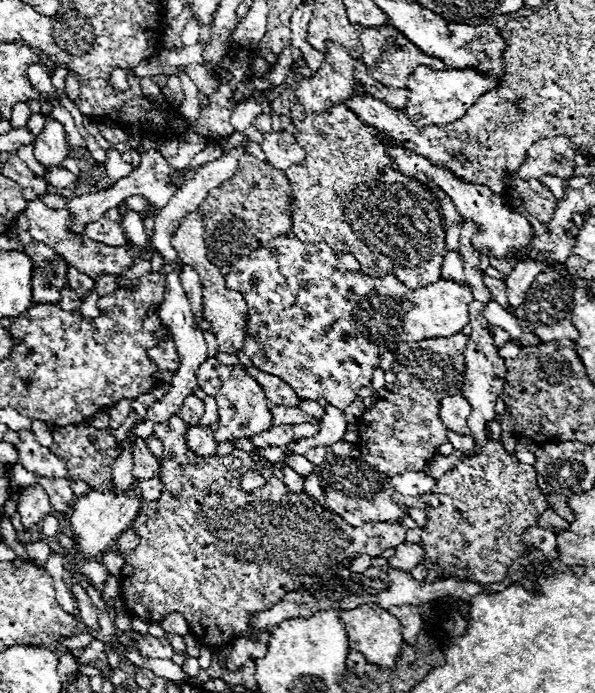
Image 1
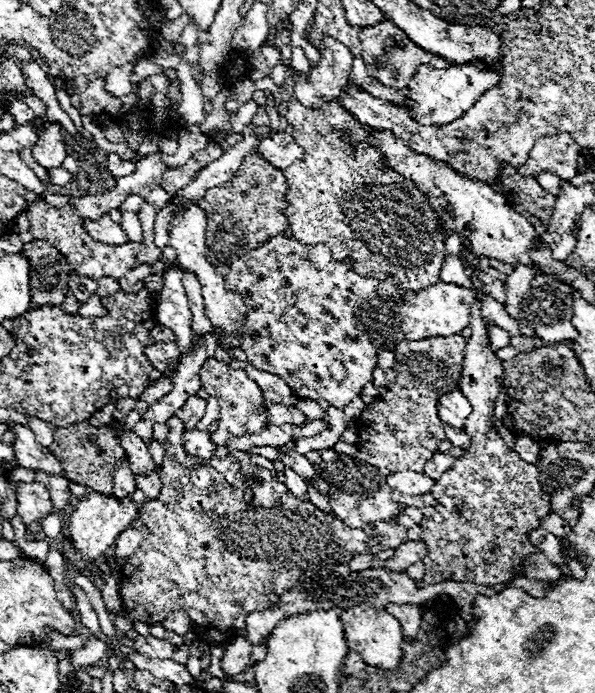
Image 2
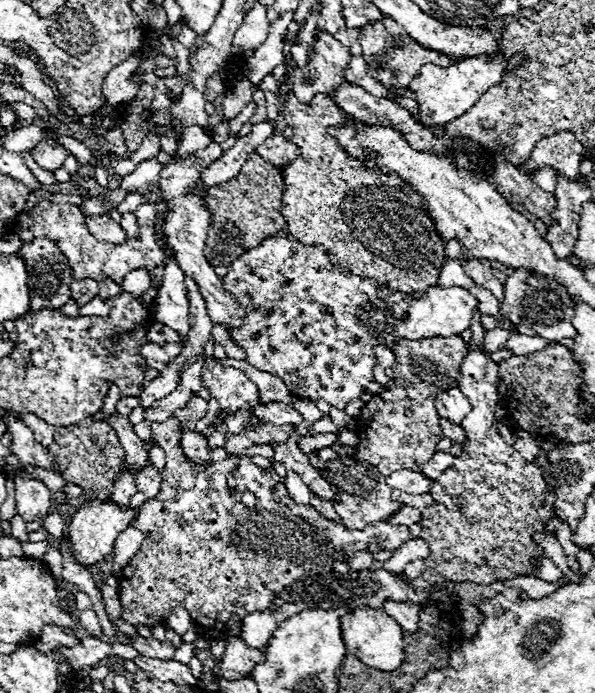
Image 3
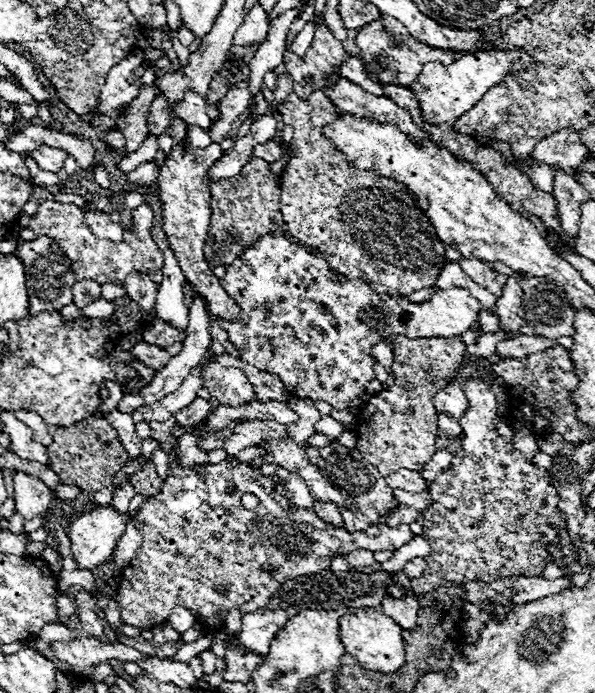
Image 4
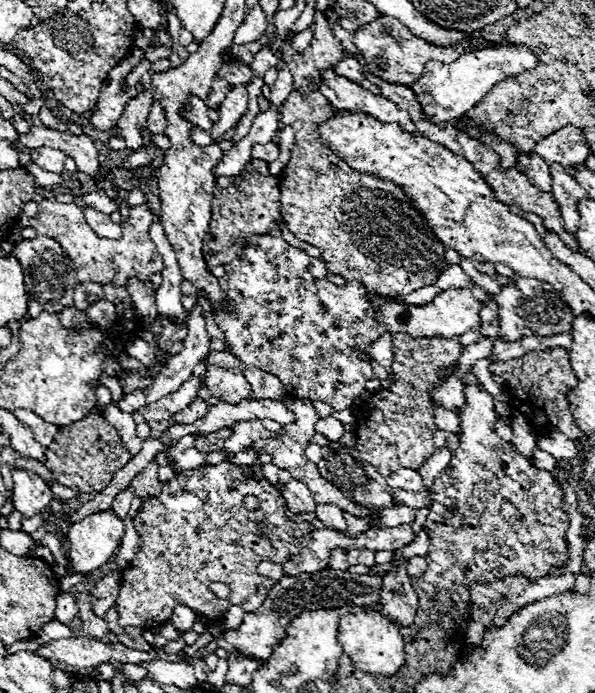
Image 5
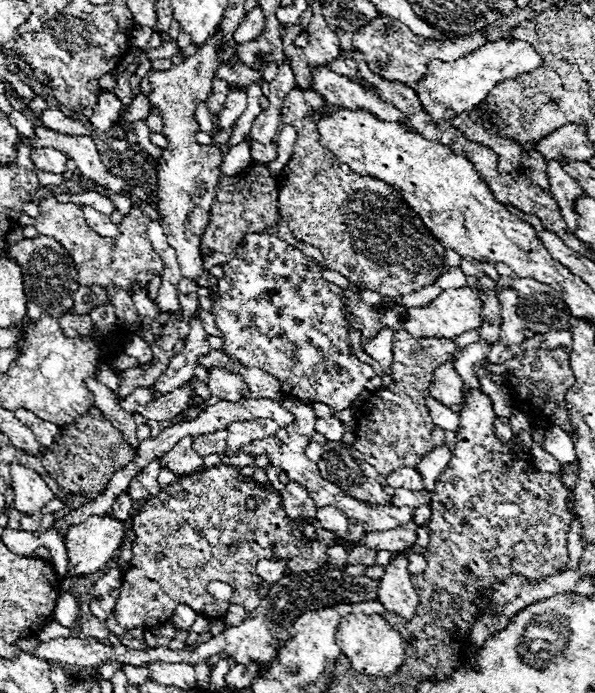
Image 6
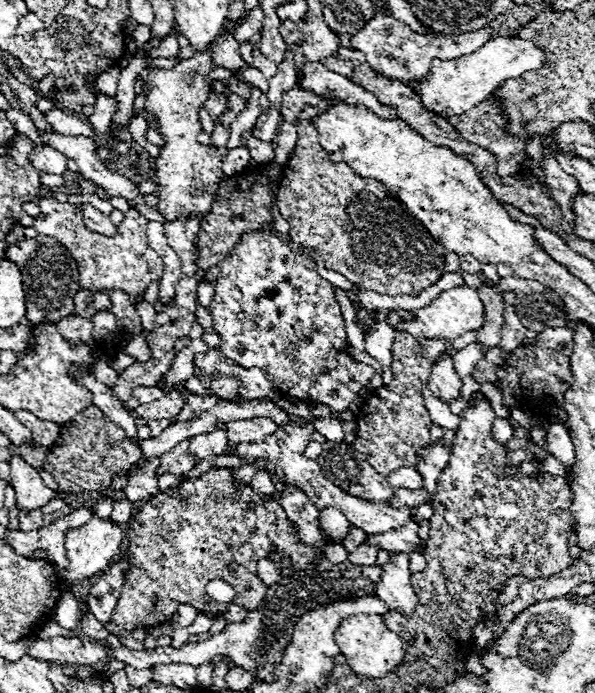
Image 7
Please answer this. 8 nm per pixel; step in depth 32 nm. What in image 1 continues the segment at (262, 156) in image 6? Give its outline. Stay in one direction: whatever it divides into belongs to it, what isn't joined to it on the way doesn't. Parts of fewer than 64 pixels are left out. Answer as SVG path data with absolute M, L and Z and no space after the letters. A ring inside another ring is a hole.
M288 132L264 134L264 142L260 148L266 154L266 160L278 170L286 170L292 164L300 164L306 158L306 152L302 150L302 146Z

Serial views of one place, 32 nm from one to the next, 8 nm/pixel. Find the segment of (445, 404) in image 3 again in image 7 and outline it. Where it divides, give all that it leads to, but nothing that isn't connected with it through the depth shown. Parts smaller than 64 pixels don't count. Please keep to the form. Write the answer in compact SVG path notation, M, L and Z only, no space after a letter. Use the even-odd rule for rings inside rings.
M444 356L444 358L440 358L440 360L434 364L434 368L432 368L432 372L430 372L430 382L428 382L428 386L430 386L430 390L432 390L436 396L440 396L440 398L444 398L444 400L448 400L448 402L454 402L456 396L460 396L462 380L460 380L460 376L458 376L456 370L454 370L454 360L452 360L452 356Z

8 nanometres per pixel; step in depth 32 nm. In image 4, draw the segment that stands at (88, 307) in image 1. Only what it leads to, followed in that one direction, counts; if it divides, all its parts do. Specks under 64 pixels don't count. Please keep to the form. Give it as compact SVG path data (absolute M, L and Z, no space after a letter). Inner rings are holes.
M100 298L100 300L90 302L86 308L82 308L82 314L88 316L88 318L98 318L102 322L108 322L112 318L112 314L114 314L114 306L108 300Z

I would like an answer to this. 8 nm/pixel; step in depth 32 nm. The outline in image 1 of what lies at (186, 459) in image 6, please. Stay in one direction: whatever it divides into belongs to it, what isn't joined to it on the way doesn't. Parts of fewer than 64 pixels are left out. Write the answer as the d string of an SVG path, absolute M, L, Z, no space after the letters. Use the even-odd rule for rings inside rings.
M188 428L186 432L186 446L190 448L190 452L198 454L198 456L212 456L216 452L218 442L212 436L210 428Z

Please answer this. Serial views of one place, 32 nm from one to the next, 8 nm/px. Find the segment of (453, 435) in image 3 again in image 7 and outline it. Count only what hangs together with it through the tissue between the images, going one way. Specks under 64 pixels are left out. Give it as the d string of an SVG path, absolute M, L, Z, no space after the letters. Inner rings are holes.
M424 386L422 394L424 394L424 404L426 404L426 410L430 412L432 422L436 422L442 428L456 430L460 424L460 418L450 412L450 404L444 400L438 400L438 396L434 396L428 386Z

